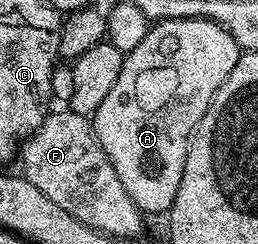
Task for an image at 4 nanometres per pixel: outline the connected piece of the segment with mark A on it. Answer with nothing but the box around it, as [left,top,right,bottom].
[92,18,239,215]

